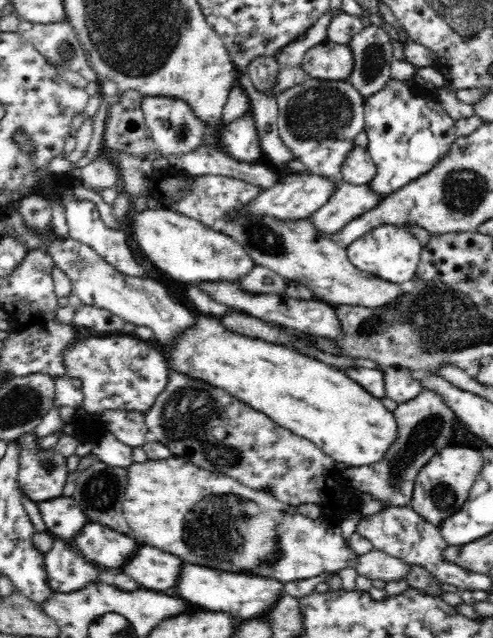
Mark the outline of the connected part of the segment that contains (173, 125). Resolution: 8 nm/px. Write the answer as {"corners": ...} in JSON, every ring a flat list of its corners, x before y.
{"corners":[[144,96,141,108,146,125,150,129,152,139,157,147,158,157,153,162,155,170,160,171,170,167,170,162,168,162,170,156,190,153,202,145,202,135,206,133,207,128,200,118,194,116,194,112,190,110,190,106,186,102,164,96]]}

